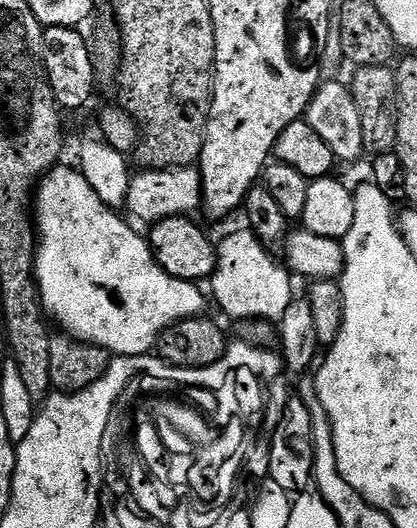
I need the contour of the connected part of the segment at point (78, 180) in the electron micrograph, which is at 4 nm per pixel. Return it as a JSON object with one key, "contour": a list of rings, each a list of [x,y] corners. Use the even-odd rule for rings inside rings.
{"contour":[[[57,166],[51,172],[45,172],[34,192],[34,232],[38,237],[34,244],[36,284],[40,288],[40,300],[44,303],[45,313],[55,323],[57,320],[64,327],[61,329],[67,335],[74,337],[75,340],[84,340],[87,344],[97,344],[117,356],[147,356],[155,349],[157,340],[167,330],[169,324],[176,324],[179,320],[187,320],[190,316],[201,315],[205,311],[203,309],[204,296],[196,289],[199,287],[193,281],[179,280],[166,274],[166,270],[162,270],[162,266],[158,266],[152,253],[152,246],[147,239],[143,235],[139,236],[120,217],[121,213],[117,209],[106,206],[106,202],[102,202],[102,198],[98,198],[98,194],[94,194],[94,186],[90,186],[90,182],[86,182],[83,172],[75,167],[72,167],[73,169],[64,167]]]}

